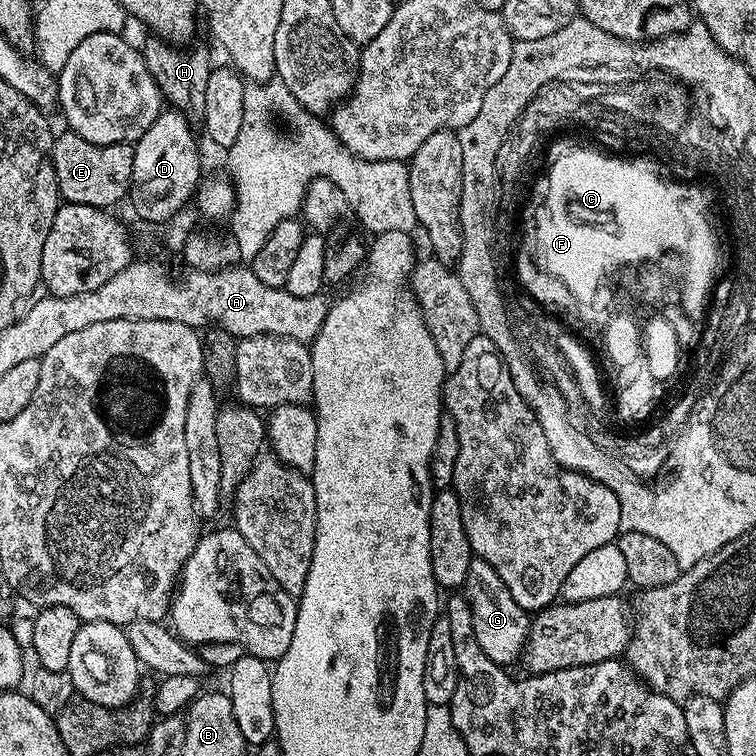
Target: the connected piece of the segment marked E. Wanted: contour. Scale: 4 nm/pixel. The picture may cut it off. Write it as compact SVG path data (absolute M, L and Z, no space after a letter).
M64 130L52 141L52 161L61 201L108 210L129 195L134 174L131 144L91 144L77 132Z

